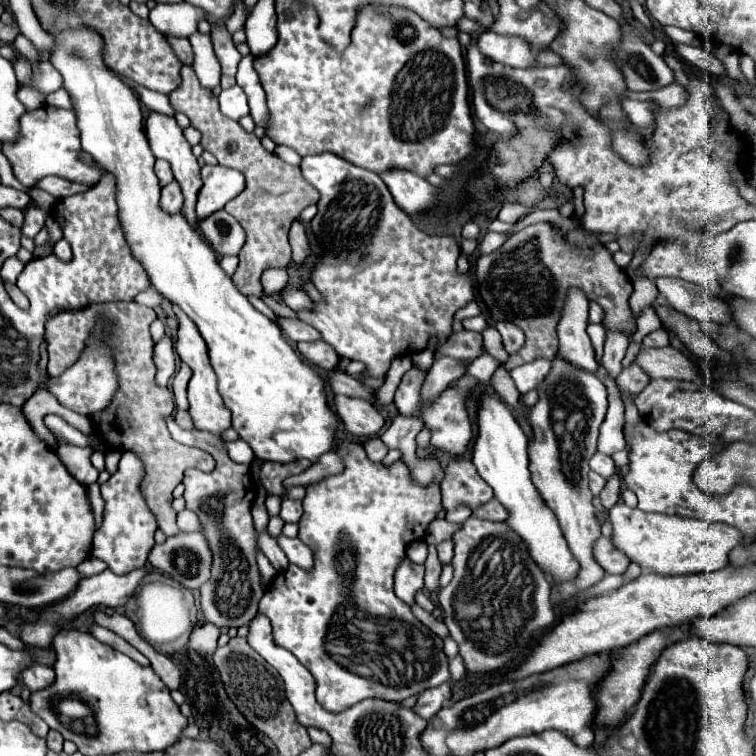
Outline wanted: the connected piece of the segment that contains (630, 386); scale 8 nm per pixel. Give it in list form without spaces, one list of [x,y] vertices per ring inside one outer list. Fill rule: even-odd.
[[[636,363],[624,367],[622,373],[616,377],[618,389],[620,389],[620,391],[630,391],[630,393],[634,393],[634,395],[636,395],[638,391],[642,391],[648,381],[650,381],[650,377],[648,377],[646,371],[644,371],[640,365],[636,365]]]

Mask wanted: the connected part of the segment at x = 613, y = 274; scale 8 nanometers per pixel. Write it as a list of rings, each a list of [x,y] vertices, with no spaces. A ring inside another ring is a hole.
[[[534,223],[514,233],[498,251],[480,255],[474,273],[478,293],[488,305],[492,319],[516,321],[526,333],[524,347],[504,363],[508,371],[538,357],[552,359],[556,355],[558,337],[554,325],[558,323],[558,301],[562,301],[562,293],[566,293],[570,285],[580,287],[588,299],[602,305],[606,313],[604,325],[626,333],[636,331],[636,319],[628,303],[632,283],[626,271],[614,263],[612,253],[596,239],[596,233],[584,229],[560,231],[550,223]]]

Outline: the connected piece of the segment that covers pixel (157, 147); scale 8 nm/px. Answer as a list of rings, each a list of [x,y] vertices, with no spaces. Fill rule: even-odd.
[[[152,111],[146,119],[146,135],[148,135],[148,141],[150,141],[150,147],[152,147],[152,153],[156,159],[164,159],[172,165],[172,173],[174,173],[174,179],[180,183],[182,187],[182,193],[184,193],[184,207],[182,207],[182,213],[186,213],[190,225],[196,227],[196,213],[194,213],[194,205],[196,205],[196,195],[202,187],[202,179],[200,179],[200,165],[192,153],[192,145],[186,141],[184,133],[182,133],[182,127],[176,123],[174,117],[168,117],[168,115],[162,115],[162,113],[156,113]]]

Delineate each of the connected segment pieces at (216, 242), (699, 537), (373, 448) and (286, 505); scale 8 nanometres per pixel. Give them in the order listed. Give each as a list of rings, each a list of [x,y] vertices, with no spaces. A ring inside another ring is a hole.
[[[226,211],[212,213],[210,217],[202,219],[198,227],[204,239],[214,247],[218,255],[238,255],[238,251],[246,241],[242,225]]]
[[[616,503],[608,513],[612,523],[612,545],[622,551],[630,563],[660,575],[708,573],[724,569],[728,565],[730,549],[742,541],[742,535],[724,523],[708,523],[702,519],[666,513],[646,513],[624,503]]]
[[[372,437],[372,439],[364,441],[364,449],[366,449],[370,461],[376,461],[376,463],[382,461],[386,457],[386,453],[388,453],[388,447],[378,437]]]
[[[284,497],[284,499],[282,499],[280,517],[282,517],[286,523],[298,523],[300,517],[302,517],[302,503]]]

